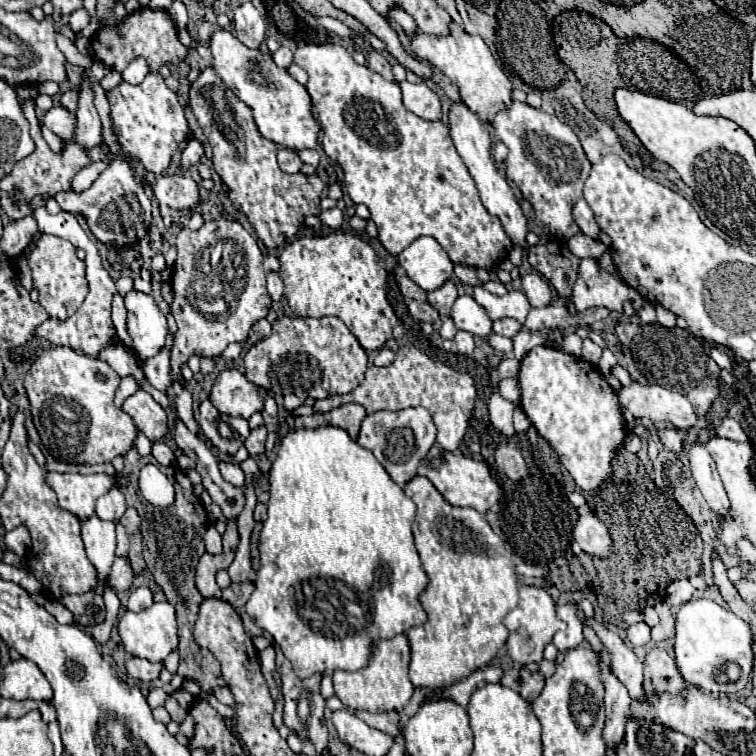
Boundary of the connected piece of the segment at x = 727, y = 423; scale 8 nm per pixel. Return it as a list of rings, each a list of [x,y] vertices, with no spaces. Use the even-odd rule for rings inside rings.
[[[730,417],[720,421],[720,425],[716,427],[716,435],[722,435],[722,437],[734,439],[734,441],[748,441],[748,437],[746,437],[744,429],[740,427],[740,423]]]

